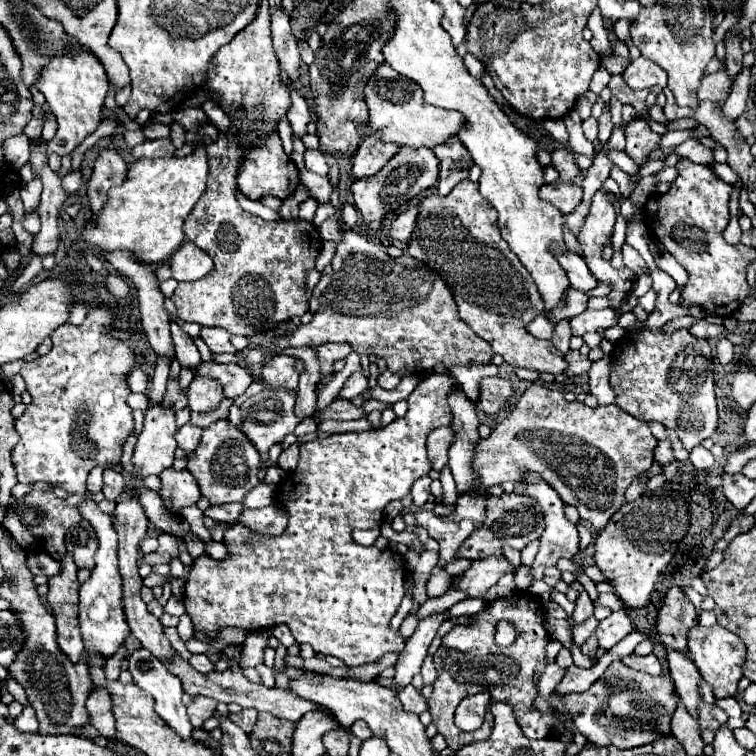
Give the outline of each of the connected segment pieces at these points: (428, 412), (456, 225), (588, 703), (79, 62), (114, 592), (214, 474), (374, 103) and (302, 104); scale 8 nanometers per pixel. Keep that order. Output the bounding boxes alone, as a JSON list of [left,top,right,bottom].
[[183,374,461,666],[407,180,567,374],[563,660,677,748],[35,52,109,156],[79,498,129,664],[187,418,261,504],[363,64,465,148],[283,76,311,136]]

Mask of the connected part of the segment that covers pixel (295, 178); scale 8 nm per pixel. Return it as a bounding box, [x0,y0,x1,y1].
[237,134,299,200]

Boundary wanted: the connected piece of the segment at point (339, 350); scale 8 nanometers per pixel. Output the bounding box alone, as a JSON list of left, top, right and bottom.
[317,344,351,378]

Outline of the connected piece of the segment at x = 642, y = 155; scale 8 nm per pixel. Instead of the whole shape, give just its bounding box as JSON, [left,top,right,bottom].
[625,118,661,166]

